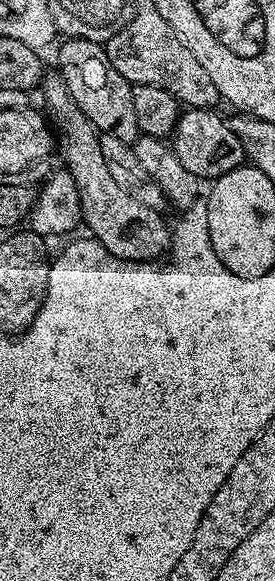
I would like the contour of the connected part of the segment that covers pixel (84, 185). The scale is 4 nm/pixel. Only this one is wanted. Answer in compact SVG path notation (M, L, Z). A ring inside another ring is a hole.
M46 76L43 81L44 89L45 101L50 109L48 112L53 112L57 117L65 117L55 125L59 134L59 153L61 149L65 156L64 168L69 170L77 184L81 200L81 220L84 228L93 232L90 233L92 240L98 241L112 257L124 261L156 262L164 258L171 244L171 229L168 224L165 226L162 214L158 210L143 207L139 199L131 199L131 195L127 195L127 191L123 191L123 187L115 183L107 162L103 160L98 130L94 129L91 122L74 105L60 76Z

